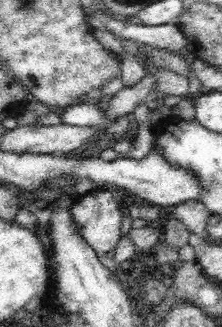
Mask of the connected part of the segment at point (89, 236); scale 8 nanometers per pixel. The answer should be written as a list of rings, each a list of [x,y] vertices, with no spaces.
[[[92,190],[88,195],[81,195],[69,207],[71,216],[75,218],[79,226],[79,234],[83,236],[85,243],[89,244],[97,256],[106,254],[111,249],[115,249],[121,237],[121,219],[123,219],[122,202],[117,200],[116,194],[108,190]]]

